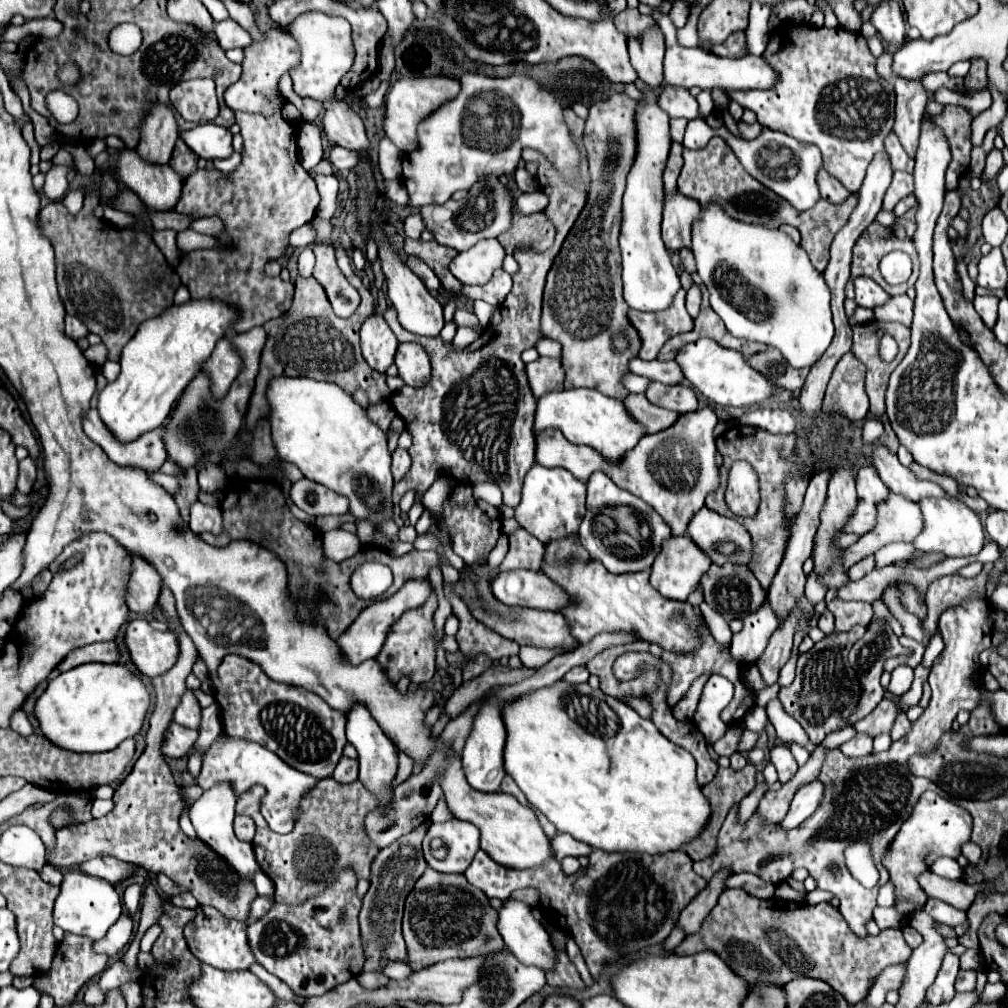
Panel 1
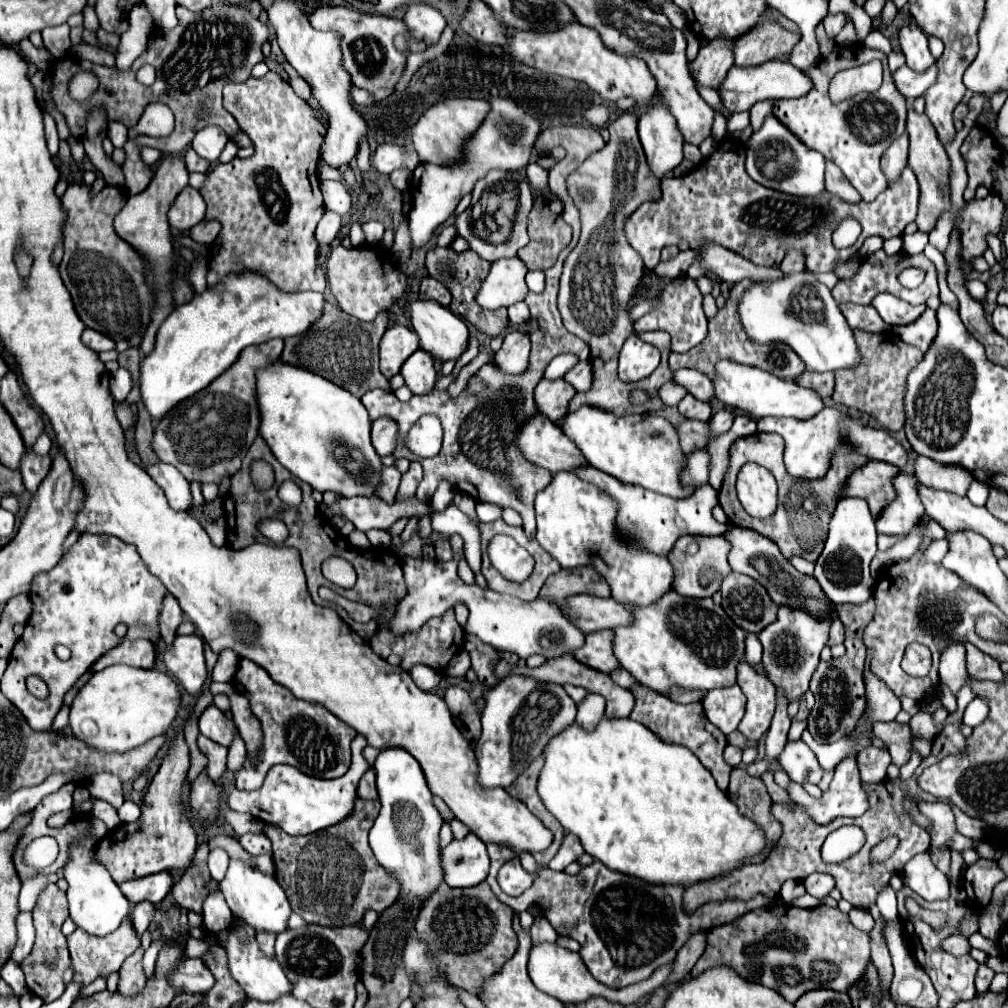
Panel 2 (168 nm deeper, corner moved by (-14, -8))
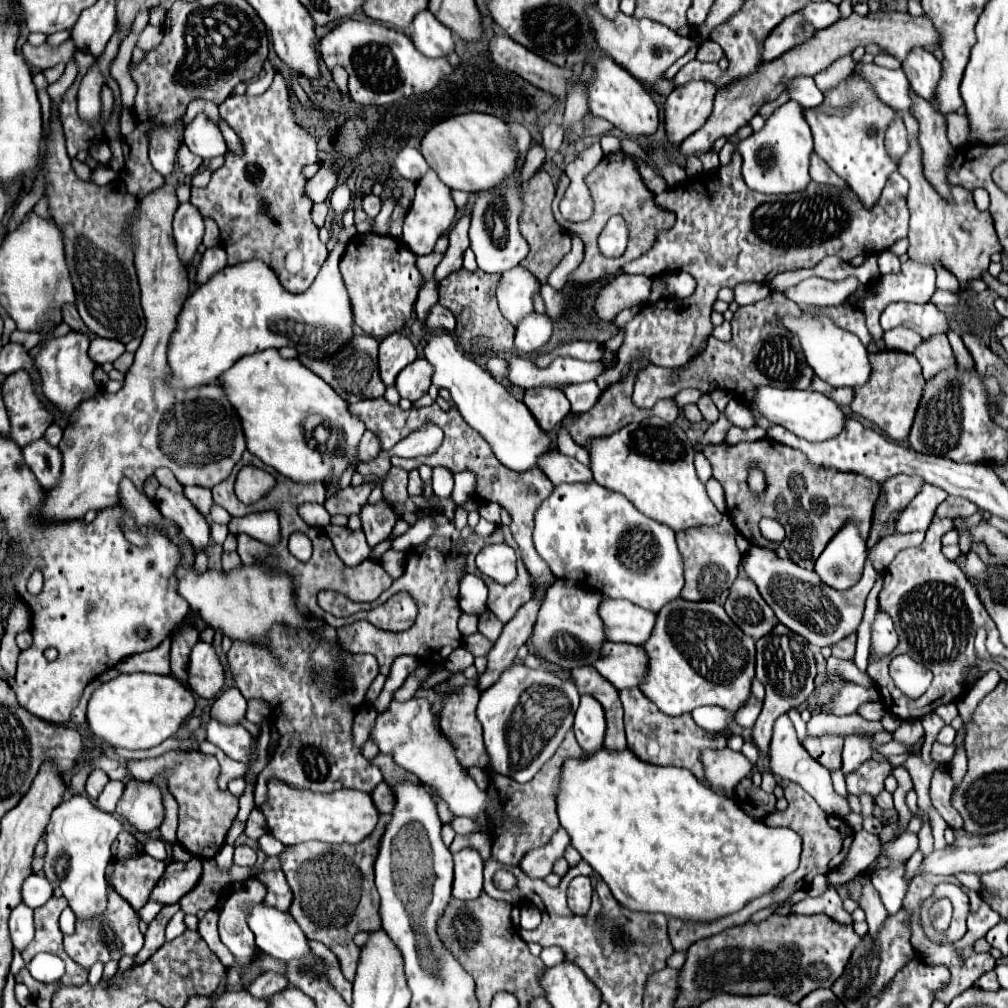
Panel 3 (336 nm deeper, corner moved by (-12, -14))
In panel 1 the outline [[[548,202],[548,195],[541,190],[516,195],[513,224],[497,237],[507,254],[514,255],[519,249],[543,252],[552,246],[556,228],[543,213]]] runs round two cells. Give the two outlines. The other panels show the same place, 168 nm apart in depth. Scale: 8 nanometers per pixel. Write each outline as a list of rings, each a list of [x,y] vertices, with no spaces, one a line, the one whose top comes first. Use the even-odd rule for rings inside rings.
[[[536,190],[533,193],[518,193],[515,198],[515,212],[526,215],[543,212],[548,202],[548,195],[541,190]]]
[[[515,212],[513,224],[497,240],[507,254],[515,254],[519,249],[543,252],[549,249],[555,240],[556,228],[543,212],[530,215]]]

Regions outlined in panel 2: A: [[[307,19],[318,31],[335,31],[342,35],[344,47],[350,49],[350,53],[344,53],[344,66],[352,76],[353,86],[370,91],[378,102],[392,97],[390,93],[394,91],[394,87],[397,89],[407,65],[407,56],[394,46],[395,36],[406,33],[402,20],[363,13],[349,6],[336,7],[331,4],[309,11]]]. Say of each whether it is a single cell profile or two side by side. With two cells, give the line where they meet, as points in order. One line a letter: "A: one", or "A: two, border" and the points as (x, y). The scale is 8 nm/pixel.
A: one

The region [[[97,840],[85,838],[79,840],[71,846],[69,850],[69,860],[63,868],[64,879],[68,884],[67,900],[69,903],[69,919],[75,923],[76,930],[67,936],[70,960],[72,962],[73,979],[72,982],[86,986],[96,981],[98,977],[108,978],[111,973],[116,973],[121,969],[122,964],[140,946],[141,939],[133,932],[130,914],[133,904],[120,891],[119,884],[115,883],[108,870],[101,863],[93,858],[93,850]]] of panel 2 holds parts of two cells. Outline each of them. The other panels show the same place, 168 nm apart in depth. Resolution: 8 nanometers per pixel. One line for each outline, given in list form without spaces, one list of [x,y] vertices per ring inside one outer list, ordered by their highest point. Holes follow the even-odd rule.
[[[85,838],[71,846],[69,860],[63,868],[64,879],[68,884],[67,900],[69,903],[69,919],[75,927],[83,929],[85,933],[93,936],[105,937],[115,933],[123,925],[133,908],[132,902],[119,889],[108,870],[93,858],[93,850],[97,840]]]
[[[128,916],[123,921],[115,933],[105,937],[93,936],[85,933],[83,929],[76,928],[71,935],[67,936],[67,945],[69,949],[70,960],[72,962],[73,979],[72,982],[86,986],[96,981],[98,977],[108,978],[111,973],[116,973],[121,969],[122,964],[132,953],[140,946],[141,939],[133,932],[133,927]]]

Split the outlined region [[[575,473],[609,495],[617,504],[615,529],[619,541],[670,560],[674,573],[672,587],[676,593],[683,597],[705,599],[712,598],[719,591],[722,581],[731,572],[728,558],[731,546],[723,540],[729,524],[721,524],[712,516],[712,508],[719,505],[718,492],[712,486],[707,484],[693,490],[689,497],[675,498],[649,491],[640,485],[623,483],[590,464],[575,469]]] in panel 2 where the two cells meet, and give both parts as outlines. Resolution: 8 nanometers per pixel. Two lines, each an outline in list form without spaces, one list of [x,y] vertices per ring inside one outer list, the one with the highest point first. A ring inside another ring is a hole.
[[[590,464],[575,469],[575,473],[583,481],[595,485],[597,489],[609,495],[617,504],[615,529],[618,540],[653,556],[667,557],[680,537],[723,536],[729,528],[729,524],[721,524],[712,516],[712,508],[719,505],[719,501],[718,492],[709,484],[693,490],[689,497],[675,498],[649,491],[640,485],[623,483]]]
[[[684,536],[676,541],[671,553],[667,555],[673,567],[672,587],[683,597],[696,599],[712,598],[718,592],[722,581],[731,572],[729,565],[728,541],[723,536]]]

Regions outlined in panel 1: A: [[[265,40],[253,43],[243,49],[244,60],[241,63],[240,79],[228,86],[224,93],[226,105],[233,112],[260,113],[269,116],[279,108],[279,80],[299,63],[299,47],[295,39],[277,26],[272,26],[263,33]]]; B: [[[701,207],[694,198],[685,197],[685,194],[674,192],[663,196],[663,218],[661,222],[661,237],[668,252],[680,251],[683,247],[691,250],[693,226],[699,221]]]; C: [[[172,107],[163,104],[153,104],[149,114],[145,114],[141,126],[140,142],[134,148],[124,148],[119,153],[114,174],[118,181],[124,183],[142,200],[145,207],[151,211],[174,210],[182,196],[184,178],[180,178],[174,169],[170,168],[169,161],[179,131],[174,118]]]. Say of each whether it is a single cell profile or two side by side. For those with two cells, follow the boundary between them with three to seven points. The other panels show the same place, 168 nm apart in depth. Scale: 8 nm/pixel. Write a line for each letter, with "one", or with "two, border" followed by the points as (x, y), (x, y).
A: one
B: one
C: two, border (134, 148), (142, 158), (152, 164), (168, 164)

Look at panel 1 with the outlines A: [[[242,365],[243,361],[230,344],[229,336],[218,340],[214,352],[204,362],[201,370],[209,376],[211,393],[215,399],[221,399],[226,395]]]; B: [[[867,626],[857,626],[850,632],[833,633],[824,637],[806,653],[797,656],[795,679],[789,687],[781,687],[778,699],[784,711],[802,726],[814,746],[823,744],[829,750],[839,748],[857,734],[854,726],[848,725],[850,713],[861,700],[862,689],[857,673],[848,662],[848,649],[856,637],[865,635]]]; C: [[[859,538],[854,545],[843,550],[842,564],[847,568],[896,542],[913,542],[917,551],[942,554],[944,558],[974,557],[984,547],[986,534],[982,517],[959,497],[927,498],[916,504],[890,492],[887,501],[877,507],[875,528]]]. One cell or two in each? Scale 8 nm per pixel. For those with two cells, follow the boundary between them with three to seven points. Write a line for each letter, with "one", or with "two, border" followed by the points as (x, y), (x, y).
A: one
B: two, border (847, 726), (832, 731), (822, 742)
C: two, border (919, 504), (922, 516), (922, 530), (914, 538), (913, 542)

